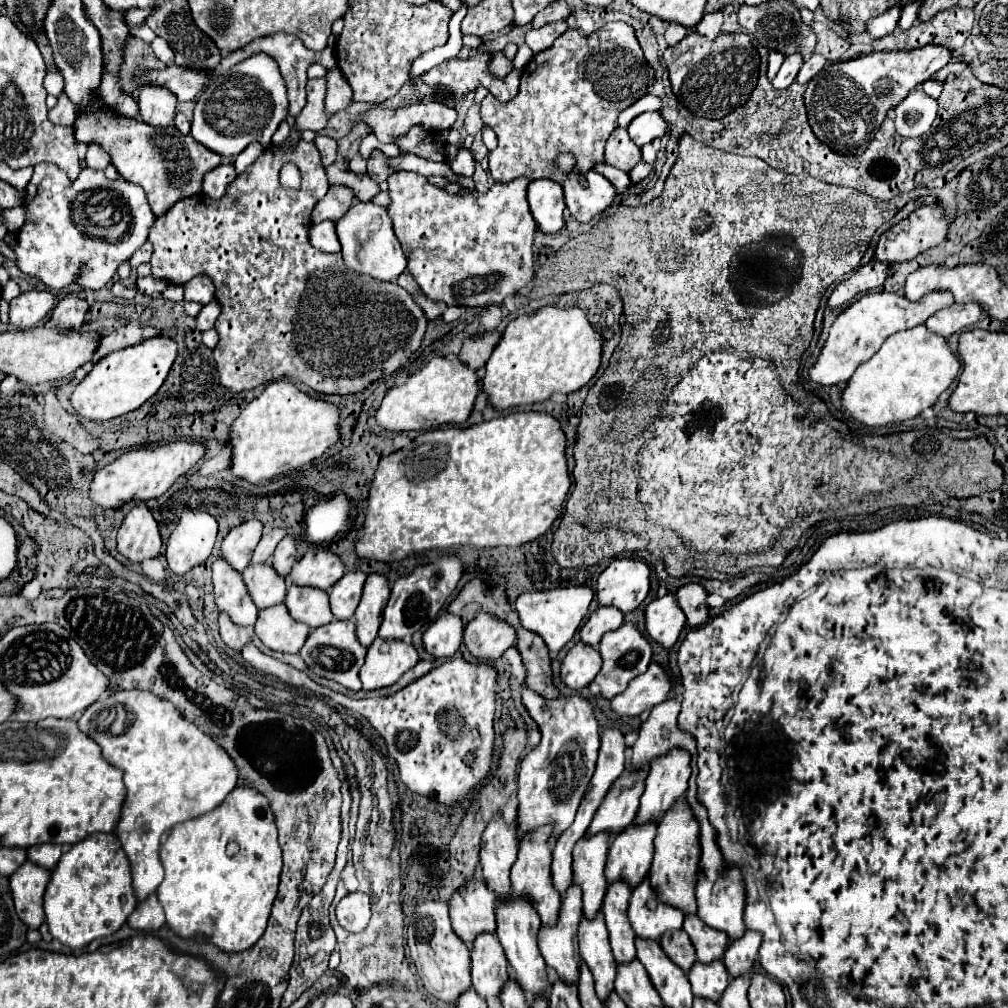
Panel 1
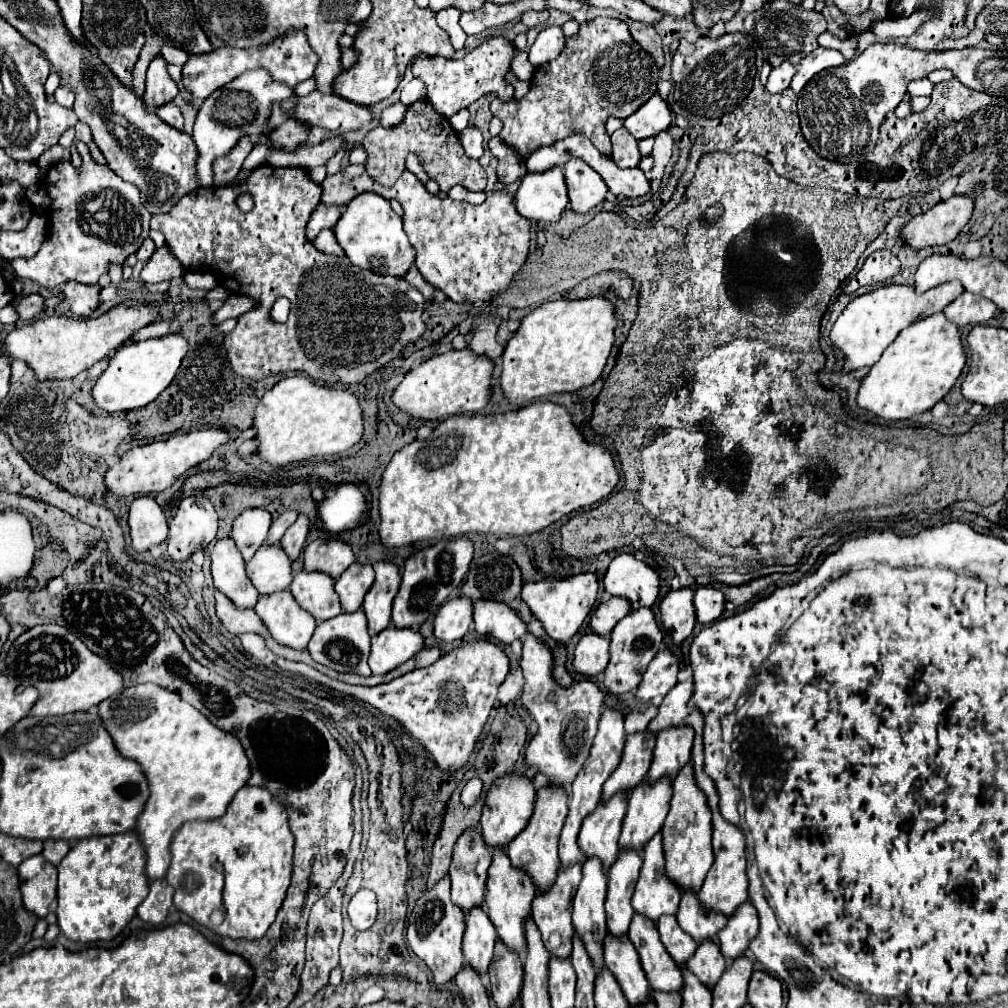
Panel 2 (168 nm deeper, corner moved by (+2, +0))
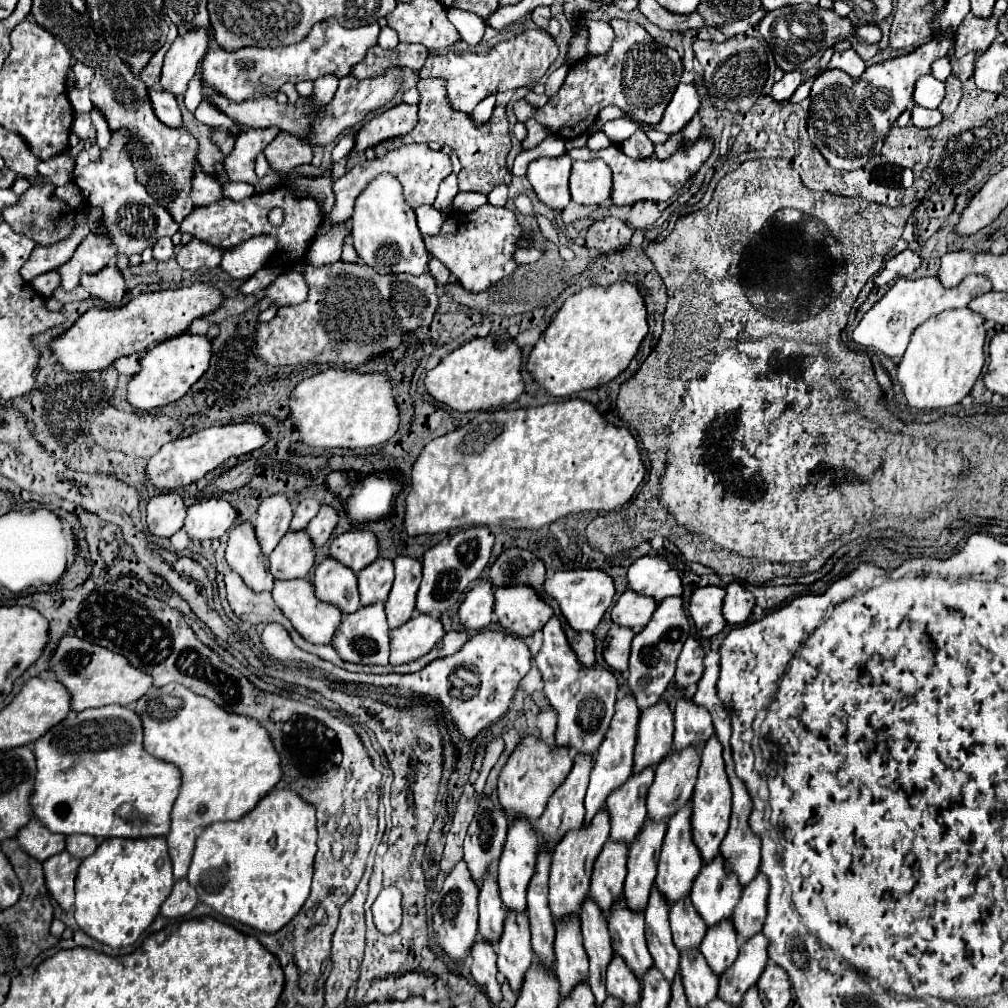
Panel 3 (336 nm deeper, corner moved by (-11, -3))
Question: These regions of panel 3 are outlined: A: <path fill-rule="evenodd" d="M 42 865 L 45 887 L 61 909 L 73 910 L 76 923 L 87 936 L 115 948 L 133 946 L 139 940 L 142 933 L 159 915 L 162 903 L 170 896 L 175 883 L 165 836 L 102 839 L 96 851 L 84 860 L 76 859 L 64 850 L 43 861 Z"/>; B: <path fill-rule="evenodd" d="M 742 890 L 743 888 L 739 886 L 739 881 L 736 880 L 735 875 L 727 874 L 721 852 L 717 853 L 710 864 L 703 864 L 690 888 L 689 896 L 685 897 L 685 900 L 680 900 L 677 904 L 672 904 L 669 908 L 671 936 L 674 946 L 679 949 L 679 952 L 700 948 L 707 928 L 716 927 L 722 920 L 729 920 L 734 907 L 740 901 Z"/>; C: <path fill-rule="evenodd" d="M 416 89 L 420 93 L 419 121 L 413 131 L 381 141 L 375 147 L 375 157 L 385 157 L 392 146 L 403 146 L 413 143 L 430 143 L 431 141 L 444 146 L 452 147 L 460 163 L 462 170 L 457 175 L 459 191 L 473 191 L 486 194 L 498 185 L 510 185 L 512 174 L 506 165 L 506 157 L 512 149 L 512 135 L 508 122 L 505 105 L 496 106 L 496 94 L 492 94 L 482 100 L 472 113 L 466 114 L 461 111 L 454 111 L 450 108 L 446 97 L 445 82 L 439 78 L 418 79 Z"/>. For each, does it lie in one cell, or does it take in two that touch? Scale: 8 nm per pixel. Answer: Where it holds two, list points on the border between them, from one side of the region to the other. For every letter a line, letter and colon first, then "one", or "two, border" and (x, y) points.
A: two, border (81, 860), (74, 882), (73, 910)
B: two, border (689, 895), (690, 902), (707, 927)
C: two, border (495, 105), (489, 118), (481, 124), (476, 124), (469, 116), (470, 114)

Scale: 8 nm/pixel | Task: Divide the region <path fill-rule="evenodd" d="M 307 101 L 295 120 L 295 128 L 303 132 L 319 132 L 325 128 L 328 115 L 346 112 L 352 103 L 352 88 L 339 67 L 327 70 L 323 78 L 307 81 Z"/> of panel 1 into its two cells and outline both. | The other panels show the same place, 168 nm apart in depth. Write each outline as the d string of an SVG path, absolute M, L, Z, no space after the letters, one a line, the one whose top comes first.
M339 67L327 70L325 74L326 95L325 111L328 115L346 112L352 103L352 88L344 78L343 72Z
M325 78L309 79L307 81L307 101L302 112L295 120L295 128L303 132L312 130L319 132L325 128L328 121L328 113L325 111L326 81Z

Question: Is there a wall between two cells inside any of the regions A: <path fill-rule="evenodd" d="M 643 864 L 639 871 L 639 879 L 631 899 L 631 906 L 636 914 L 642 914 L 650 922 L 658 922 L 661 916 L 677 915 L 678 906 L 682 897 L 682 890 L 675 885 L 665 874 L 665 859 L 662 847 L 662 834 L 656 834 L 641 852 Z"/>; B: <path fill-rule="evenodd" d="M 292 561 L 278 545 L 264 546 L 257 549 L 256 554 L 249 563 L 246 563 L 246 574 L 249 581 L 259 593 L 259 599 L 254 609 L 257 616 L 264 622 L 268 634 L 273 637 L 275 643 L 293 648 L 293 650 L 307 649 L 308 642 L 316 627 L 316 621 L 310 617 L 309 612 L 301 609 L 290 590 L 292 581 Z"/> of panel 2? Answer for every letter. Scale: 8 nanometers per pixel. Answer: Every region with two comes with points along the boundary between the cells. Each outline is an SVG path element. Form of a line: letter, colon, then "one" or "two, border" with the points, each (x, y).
A: one
B: two, border (287, 590), (282, 589), (260, 595)

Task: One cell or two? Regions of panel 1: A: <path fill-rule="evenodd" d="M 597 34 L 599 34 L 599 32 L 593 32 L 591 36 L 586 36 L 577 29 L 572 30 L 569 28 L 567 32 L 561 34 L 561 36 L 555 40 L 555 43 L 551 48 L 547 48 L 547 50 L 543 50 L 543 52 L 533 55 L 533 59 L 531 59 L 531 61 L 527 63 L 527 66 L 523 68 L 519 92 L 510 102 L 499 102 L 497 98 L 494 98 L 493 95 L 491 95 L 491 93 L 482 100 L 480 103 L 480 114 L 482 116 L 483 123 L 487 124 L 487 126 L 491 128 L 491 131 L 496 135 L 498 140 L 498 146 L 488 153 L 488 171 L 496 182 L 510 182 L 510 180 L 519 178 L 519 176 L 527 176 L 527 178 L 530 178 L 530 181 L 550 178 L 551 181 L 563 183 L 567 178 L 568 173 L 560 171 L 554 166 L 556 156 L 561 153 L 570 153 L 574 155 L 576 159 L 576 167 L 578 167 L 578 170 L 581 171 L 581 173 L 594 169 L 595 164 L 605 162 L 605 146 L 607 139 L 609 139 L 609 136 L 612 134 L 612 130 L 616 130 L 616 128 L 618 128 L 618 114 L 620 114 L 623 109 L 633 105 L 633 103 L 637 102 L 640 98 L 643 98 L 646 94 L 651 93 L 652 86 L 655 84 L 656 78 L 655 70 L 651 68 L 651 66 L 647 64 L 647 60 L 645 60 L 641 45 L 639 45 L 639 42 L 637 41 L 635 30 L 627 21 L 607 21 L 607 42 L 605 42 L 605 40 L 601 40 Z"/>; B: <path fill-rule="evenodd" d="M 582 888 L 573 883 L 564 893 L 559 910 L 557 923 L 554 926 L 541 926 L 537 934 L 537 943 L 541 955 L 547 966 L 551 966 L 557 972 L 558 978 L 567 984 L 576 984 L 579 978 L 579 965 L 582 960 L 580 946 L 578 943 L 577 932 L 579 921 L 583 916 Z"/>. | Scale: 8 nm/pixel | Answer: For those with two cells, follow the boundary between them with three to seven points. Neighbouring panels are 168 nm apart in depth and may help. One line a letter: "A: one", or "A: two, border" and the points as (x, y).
A: one
B: one

